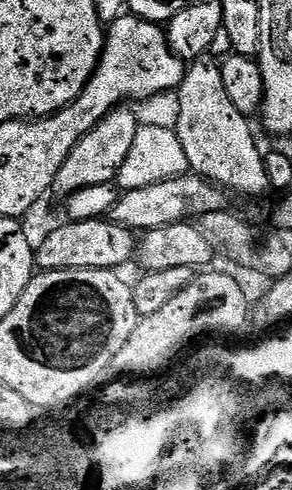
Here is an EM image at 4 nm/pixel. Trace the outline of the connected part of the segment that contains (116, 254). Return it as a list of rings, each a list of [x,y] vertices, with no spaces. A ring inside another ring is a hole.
[[[105,217],[92,220],[72,222],[63,221],[63,226],[58,226],[42,243],[37,243],[34,252],[34,265],[39,271],[43,270],[118,270],[126,261],[133,259],[136,254],[136,238],[123,226],[107,220]]]

